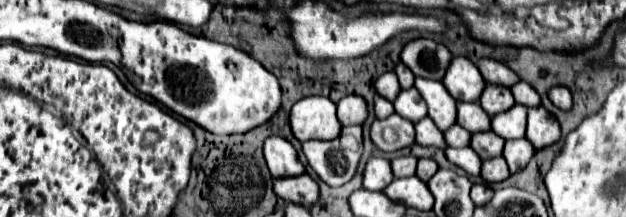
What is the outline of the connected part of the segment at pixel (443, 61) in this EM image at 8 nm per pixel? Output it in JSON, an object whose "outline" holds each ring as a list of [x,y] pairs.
{"outline":[[[418,38],[404,46],[400,58],[414,72],[414,76],[442,80],[450,66],[452,54],[444,44],[436,46],[430,38]]]}

